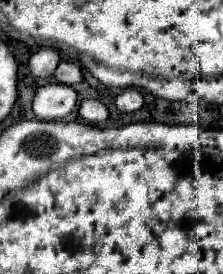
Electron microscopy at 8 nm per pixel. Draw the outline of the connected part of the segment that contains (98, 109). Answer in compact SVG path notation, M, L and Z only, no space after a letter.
M83 100L79 106L79 114L87 124L101 124L109 116L105 104L99 100Z

